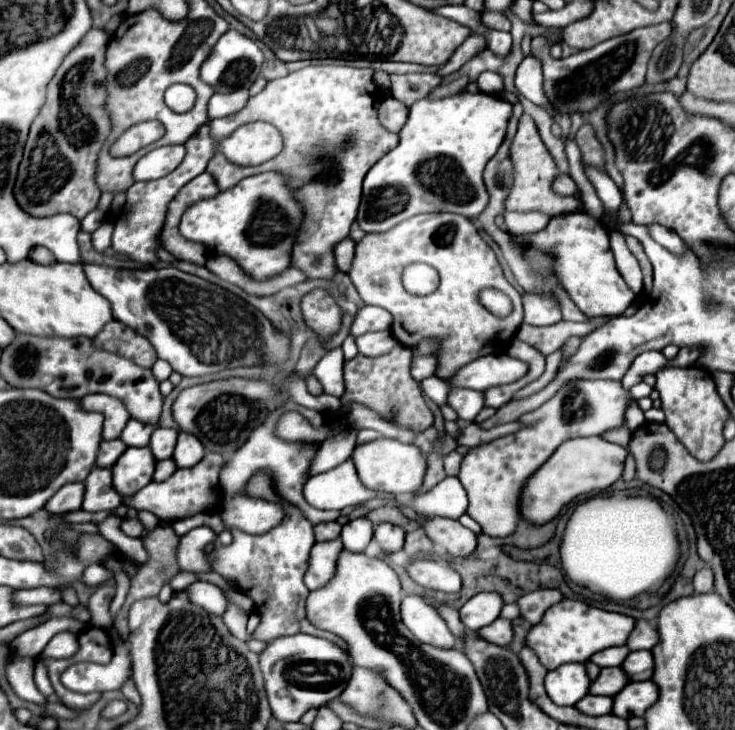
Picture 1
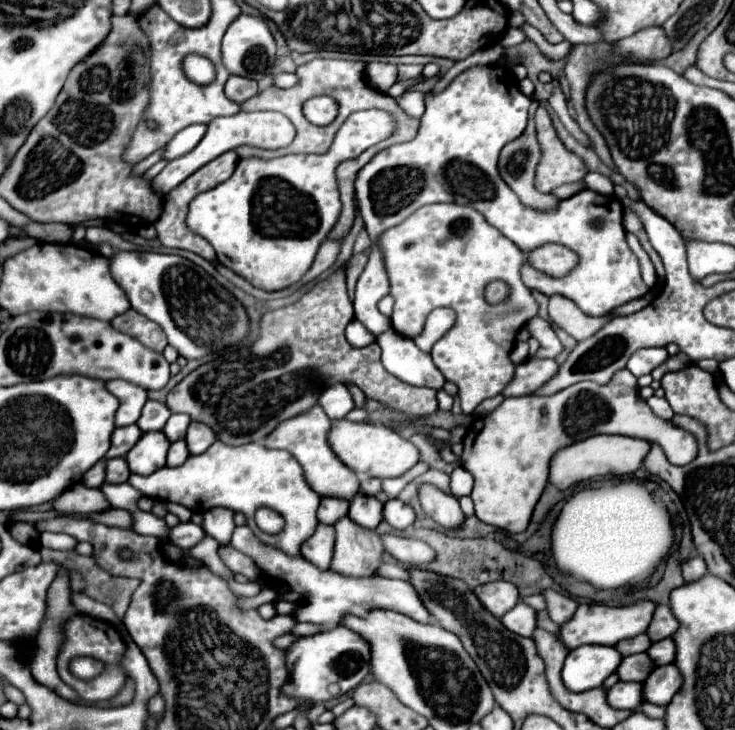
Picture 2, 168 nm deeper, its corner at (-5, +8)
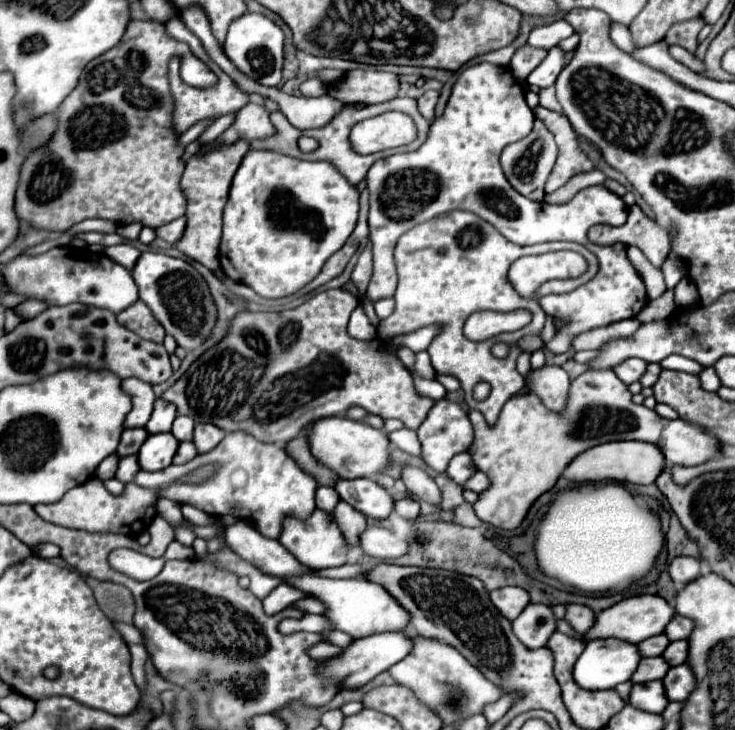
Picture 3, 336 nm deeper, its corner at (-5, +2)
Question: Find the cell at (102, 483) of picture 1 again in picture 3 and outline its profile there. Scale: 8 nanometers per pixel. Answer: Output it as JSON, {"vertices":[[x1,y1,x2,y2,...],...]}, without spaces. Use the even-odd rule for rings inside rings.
{"vertices":[[133,454,133,456,125,456,125,458,119,460,119,468,117,468,115,478,121,480,123,484,127,484,127,482,131,482,131,480,135,478,135,474,137,474,139,470,141,470,141,466,139,466,139,462,137,462,137,456,135,456,135,454]]}

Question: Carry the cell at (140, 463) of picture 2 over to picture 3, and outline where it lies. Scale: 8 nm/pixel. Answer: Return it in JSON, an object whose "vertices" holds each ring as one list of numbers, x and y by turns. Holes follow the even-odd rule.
{"vertices":[[149,434,145,444,139,450,139,464,143,470,163,470,171,464,175,452,177,452,177,438,173,434]]}

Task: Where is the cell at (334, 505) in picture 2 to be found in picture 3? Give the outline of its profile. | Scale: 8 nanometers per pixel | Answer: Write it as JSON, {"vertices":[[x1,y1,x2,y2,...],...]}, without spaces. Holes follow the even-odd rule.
{"vertices":[[331,486,317,488,317,508,325,510,325,512,333,512,337,502,339,502,339,494]]}

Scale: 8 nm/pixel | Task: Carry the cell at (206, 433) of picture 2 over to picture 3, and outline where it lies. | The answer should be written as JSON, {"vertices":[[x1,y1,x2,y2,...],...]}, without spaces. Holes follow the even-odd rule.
{"vertices":[[197,424,195,426,193,442,195,442,199,454,213,450,223,438,225,438,225,432,217,430,217,426,213,426,213,424]]}

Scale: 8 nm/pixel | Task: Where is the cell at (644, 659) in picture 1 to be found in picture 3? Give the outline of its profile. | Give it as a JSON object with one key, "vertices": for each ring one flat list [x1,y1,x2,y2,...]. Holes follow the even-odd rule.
{"vertices":[[677,640,677,642,669,644,669,648,663,652,663,658,671,666,679,666,679,664,687,662,687,654,689,654,689,642,687,640]]}

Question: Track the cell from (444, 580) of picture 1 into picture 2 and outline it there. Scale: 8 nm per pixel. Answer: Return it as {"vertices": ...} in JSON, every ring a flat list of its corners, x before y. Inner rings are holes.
{"vertices":[[385,534,381,536,383,544,385,544,385,550,395,556,403,566,411,566,411,568,419,568,423,564,429,564,433,562,433,548,429,548,429,544,425,542,419,542,415,538,399,538,399,536,391,536,391,534]]}

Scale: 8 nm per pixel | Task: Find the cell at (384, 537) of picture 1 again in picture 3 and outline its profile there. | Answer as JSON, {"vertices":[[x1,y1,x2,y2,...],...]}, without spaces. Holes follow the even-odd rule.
{"vertices":[[403,498,395,502,395,512,407,520,415,520,419,516,419,502,413,498]]}

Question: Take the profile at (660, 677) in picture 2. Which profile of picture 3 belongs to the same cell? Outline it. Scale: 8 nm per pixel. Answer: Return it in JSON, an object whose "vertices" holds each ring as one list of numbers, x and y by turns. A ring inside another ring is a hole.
{"vertices":[[681,664,681,666,673,666,669,670,669,674,663,678,665,690,669,700,679,700,685,702,689,698,689,694,695,690,695,678,693,678,693,670,689,664]]}

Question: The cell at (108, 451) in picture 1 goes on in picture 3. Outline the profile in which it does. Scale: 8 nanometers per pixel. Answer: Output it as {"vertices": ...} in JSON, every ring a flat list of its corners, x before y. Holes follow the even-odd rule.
{"vertices":[[127,428,121,436,121,442,119,442,119,448,117,448,117,454,123,458,123,456,131,456,131,454,137,454,141,444,147,440,149,432,145,428]]}

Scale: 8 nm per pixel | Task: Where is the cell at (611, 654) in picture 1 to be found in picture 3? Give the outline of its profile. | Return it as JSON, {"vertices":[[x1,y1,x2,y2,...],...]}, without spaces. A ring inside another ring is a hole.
{"vertices":[[659,634,659,636,647,638,645,642,639,642,637,646,639,646,641,656,661,656,665,648,669,646,669,638,665,634]]}

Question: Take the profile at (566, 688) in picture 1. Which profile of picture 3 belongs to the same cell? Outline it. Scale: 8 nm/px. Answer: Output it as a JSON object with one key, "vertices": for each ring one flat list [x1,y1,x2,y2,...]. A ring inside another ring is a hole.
{"vertices":[[603,638,603,640,589,640,585,652,579,656,573,678,585,690,607,690,615,688,621,682,627,682,637,670,641,654,637,654,637,646,629,642,621,642,619,638]]}

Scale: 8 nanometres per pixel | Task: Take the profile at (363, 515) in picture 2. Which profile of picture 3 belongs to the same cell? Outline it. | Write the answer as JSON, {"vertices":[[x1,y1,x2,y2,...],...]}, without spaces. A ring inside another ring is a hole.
{"vertices":[[337,478,335,490,339,492,341,500,349,502,353,508,371,518,387,518,395,506,391,492,369,478,357,480]]}

